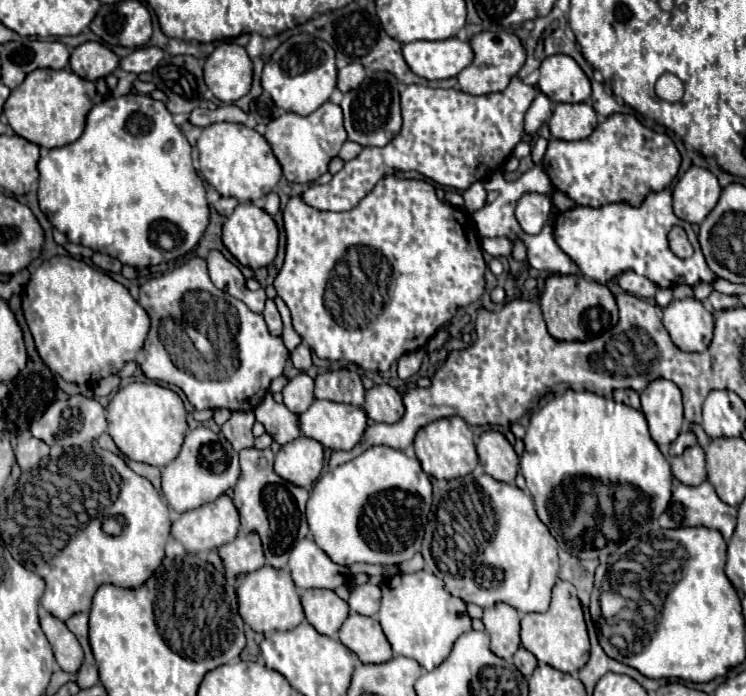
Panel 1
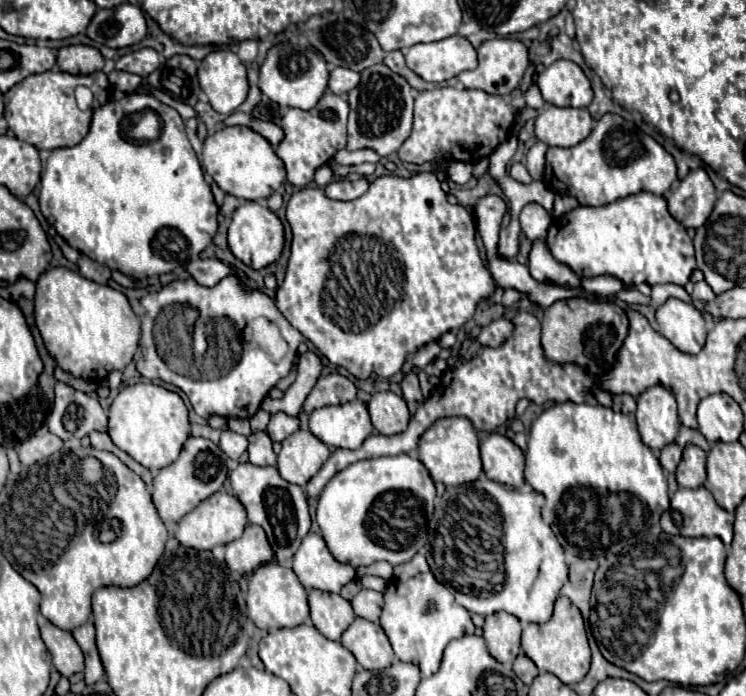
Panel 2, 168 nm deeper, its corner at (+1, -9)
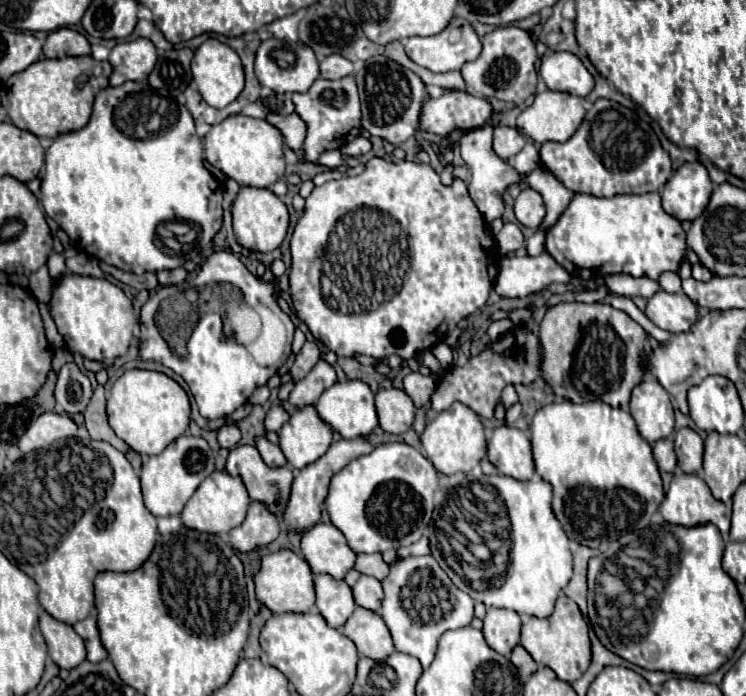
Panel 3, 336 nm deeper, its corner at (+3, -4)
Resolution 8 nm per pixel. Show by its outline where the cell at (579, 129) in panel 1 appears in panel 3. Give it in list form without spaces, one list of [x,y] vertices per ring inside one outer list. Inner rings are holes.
[[[543,91],[537,93],[533,105],[523,109],[517,117],[517,127],[535,143],[563,143],[577,131],[583,117],[585,107],[579,97],[559,91]]]

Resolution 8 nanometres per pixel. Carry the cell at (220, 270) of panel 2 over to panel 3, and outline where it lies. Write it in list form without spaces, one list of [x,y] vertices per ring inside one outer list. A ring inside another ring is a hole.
[[[183,267],[177,269],[169,269],[169,271],[159,271],[157,279],[161,285],[179,285],[187,279],[187,271]]]

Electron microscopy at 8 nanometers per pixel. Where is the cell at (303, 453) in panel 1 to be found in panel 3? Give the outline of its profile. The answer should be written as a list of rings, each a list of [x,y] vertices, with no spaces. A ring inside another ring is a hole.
[[[301,407],[279,431],[279,447],[293,469],[317,461],[329,449],[333,431],[325,425],[315,407]]]

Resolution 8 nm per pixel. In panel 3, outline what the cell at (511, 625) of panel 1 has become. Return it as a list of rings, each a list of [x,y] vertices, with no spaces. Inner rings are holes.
[[[487,609],[487,615],[483,619],[483,635],[489,647],[493,651],[509,657],[513,647],[519,643],[519,631],[521,631],[521,619],[511,609]]]

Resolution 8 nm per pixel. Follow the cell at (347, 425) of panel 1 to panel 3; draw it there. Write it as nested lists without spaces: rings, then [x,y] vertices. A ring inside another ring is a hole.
[[[337,381],[333,387],[329,387],[321,395],[315,409],[321,417],[321,421],[327,423],[343,439],[365,437],[377,427],[377,413],[375,413],[375,405],[373,405],[373,393],[361,381]]]

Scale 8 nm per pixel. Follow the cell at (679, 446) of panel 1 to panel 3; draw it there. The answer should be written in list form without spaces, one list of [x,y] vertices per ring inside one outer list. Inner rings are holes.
[[[673,437],[657,441],[653,445],[653,455],[655,455],[655,461],[657,461],[661,471],[667,471],[667,473],[675,471],[677,457],[675,457],[675,451],[673,451]]]

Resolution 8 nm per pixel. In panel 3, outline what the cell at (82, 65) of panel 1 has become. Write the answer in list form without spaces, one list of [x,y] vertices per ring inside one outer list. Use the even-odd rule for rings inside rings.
[[[57,29],[53,31],[45,45],[43,45],[43,53],[49,59],[65,59],[65,57],[83,57],[83,55],[91,55],[91,45],[87,41],[85,35],[81,35],[79,31],[73,29]]]

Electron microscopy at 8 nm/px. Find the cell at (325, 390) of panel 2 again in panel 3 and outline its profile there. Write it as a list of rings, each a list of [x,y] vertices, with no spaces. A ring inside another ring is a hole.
[[[319,361],[311,373],[301,379],[295,389],[289,395],[289,403],[295,407],[305,407],[305,405],[315,405],[317,399],[325,389],[329,389],[333,383],[337,383],[337,373],[327,361]]]

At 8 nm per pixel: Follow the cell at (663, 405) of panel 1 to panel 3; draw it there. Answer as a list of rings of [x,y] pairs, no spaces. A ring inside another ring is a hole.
[[[645,379],[631,393],[631,415],[639,435],[655,443],[673,433],[673,407],[669,393],[655,379]]]

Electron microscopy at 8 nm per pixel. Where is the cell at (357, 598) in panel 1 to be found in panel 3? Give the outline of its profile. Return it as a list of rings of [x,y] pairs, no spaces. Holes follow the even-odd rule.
[[[361,575],[359,581],[357,581],[355,587],[353,587],[353,597],[355,597],[355,603],[357,603],[359,607],[377,611],[377,609],[381,607],[381,601],[383,601],[381,583],[379,583],[375,577]]]

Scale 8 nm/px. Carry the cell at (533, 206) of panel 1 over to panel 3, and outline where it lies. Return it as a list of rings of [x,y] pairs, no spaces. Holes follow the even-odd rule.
[[[533,189],[521,191],[519,197],[515,199],[515,215],[521,225],[539,229],[545,219],[545,203],[543,203],[541,195]]]

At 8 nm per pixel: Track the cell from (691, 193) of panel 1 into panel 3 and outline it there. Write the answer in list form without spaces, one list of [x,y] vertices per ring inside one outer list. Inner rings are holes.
[[[695,161],[681,165],[663,189],[663,209],[679,221],[697,219],[713,193],[713,183],[707,169]]]

